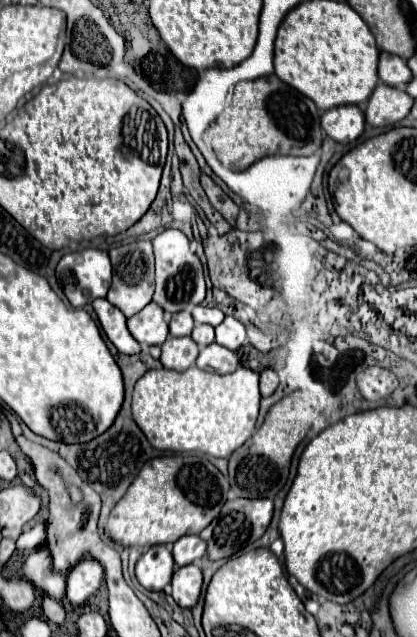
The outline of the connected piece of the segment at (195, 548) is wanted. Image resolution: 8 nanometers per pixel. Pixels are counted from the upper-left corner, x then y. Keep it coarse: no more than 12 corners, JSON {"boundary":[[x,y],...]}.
{"boundary":[[184,535],[174,543],[178,567],[204,557],[206,545],[198,535]]}

